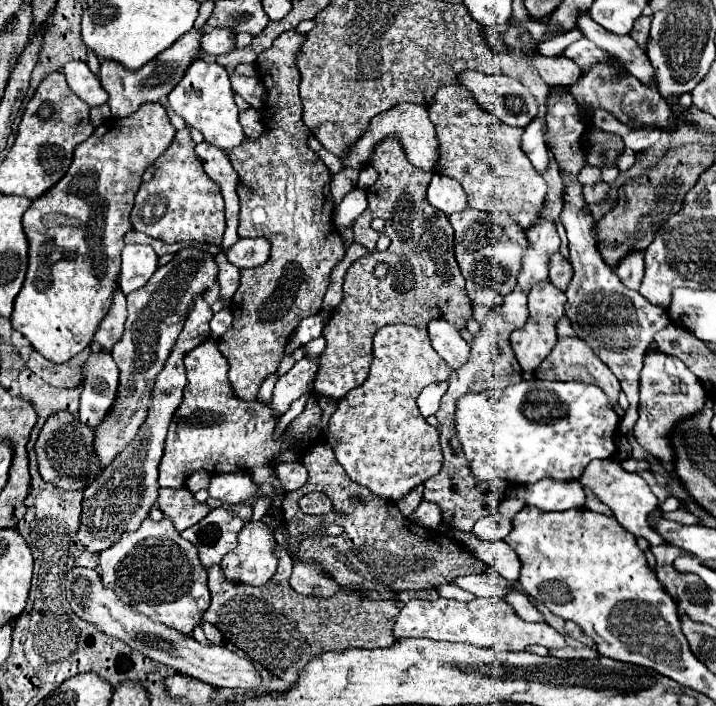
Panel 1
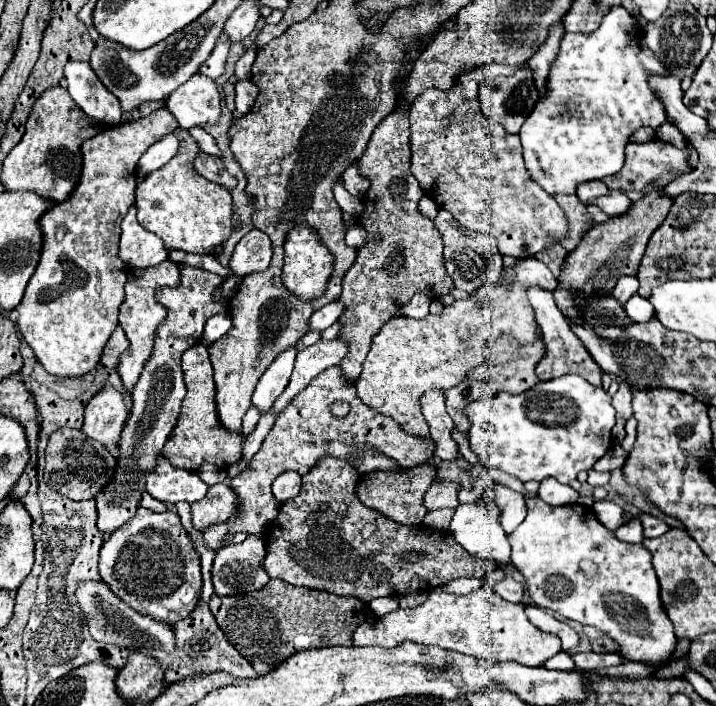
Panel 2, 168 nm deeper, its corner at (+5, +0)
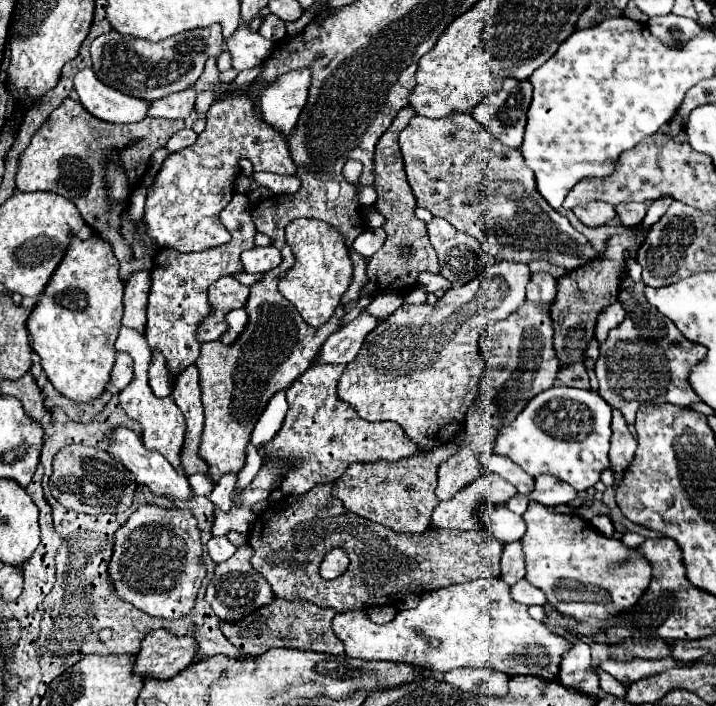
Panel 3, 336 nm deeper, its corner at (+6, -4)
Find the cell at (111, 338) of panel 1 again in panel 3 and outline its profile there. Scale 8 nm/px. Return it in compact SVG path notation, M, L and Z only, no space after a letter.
M117 351L115 357L115 365L111 369L111 383L115 389L125 389L125 385L131 381L133 375L133 359L129 353L125 351Z

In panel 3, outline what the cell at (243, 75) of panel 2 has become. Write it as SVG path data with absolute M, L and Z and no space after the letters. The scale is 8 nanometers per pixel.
M267 15L263 25L259 27L259 33L265 37L265 39L271 39L273 43L285 39L285 23L281 19L277 19L277 15Z

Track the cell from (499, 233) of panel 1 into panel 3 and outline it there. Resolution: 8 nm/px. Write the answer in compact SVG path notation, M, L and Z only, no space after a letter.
M433 217L427 223L427 231L431 245L439 257L441 275L455 287L481 277L489 267L489 263L481 261L481 243L477 243L477 239L473 239L471 235L459 233L445 219Z

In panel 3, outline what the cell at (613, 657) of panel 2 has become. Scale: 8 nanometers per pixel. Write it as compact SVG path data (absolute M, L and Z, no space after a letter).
M665 657L665 659L659 659L659 661L649 661L649 659L631 659L631 661L603 661L601 663L601 669L607 671L609 675L613 675L617 681L629 685L633 681L639 681L639 679L645 679L645 677L653 677L661 671L667 671L671 667L677 667L677 665L691 665L693 661L689 663L679 663L671 657Z

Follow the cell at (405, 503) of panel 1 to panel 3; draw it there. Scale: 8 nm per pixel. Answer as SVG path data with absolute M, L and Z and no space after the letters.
M445 443L439 449L403 459L401 463L353 463L353 467L333 483L333 495L359 517L385 525L397 533L423 533L431 525L431 513L439 503L435 497L437 467L453 453L457 453L457 445Z

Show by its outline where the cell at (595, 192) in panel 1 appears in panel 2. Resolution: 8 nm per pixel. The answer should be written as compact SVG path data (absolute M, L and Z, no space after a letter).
M610 191L608 195L600 197L600 199L596 201L596 205L598 205L604 213L608 213L610 217L618 217L618 215L626 215L626 211L630 209L632 201L630 201L624 193L620 193L620 191Z

